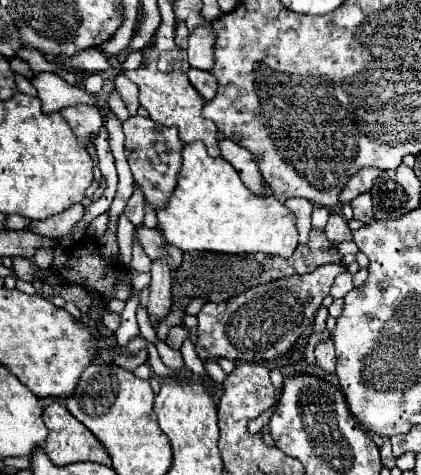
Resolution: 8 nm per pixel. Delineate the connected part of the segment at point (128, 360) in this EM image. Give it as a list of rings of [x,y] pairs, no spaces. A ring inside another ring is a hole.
[[[143,349],[136,355],[115,354],[113,363],[132,372],[147,360],[148,352],[146,349]]]

